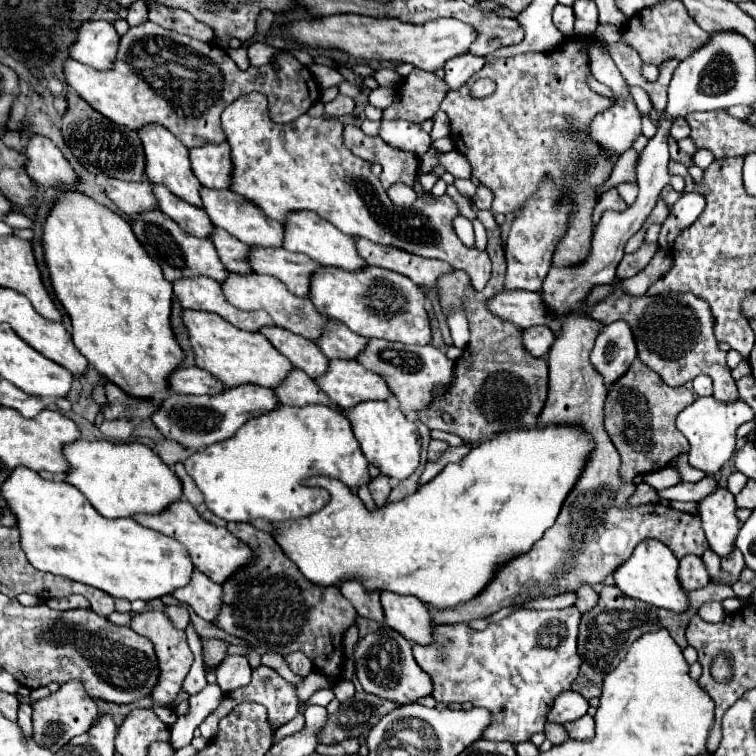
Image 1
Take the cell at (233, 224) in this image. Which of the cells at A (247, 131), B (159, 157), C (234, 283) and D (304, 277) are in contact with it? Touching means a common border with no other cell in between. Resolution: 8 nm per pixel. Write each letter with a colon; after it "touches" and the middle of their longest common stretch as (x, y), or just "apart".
A: touches (256, 206)
B: touches (200, 197)
C: apart
D: touches (267, 247)

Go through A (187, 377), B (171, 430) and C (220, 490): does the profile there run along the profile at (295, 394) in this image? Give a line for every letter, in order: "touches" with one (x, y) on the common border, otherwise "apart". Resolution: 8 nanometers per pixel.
A: apart
B: touches (276, 396)
C: touches (313, 403)

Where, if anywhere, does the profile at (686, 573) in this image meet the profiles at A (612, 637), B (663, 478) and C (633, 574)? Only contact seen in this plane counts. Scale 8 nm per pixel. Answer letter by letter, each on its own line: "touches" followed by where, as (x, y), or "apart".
A: touches (700, 588)
B: apart
C: touches (679, 578)

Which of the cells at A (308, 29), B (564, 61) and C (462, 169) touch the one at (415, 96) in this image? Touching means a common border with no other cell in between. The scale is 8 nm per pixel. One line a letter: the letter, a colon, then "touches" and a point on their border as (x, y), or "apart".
A: touches (425, 70)
B: touches (442, 99)
C: apart

